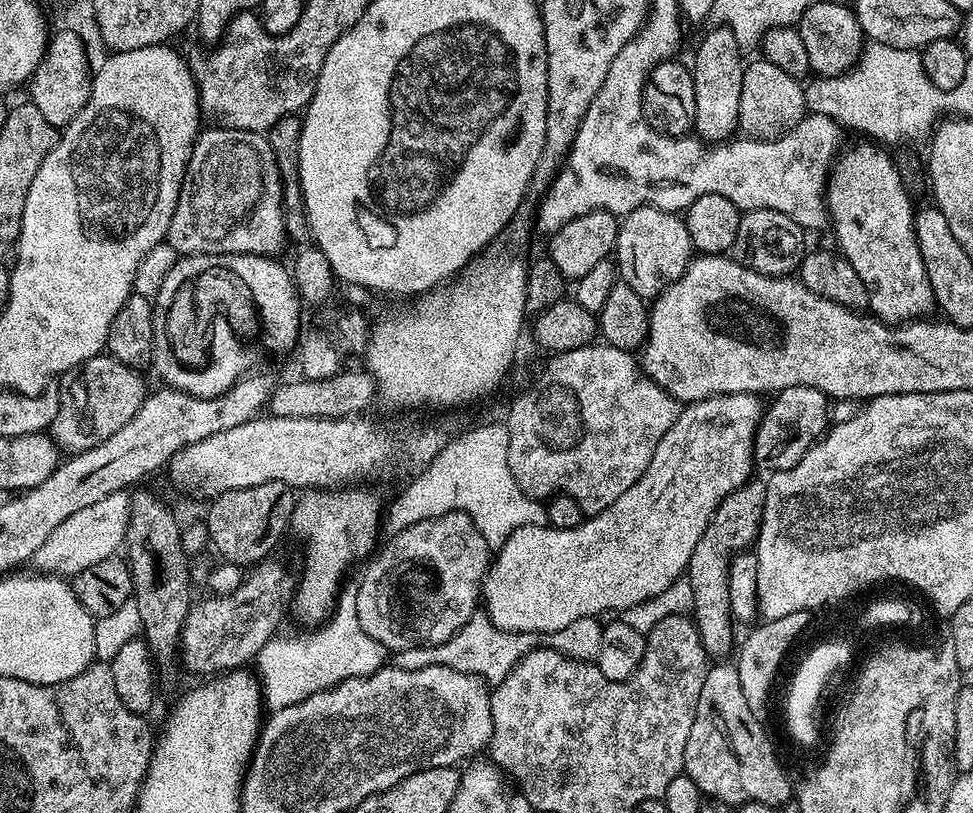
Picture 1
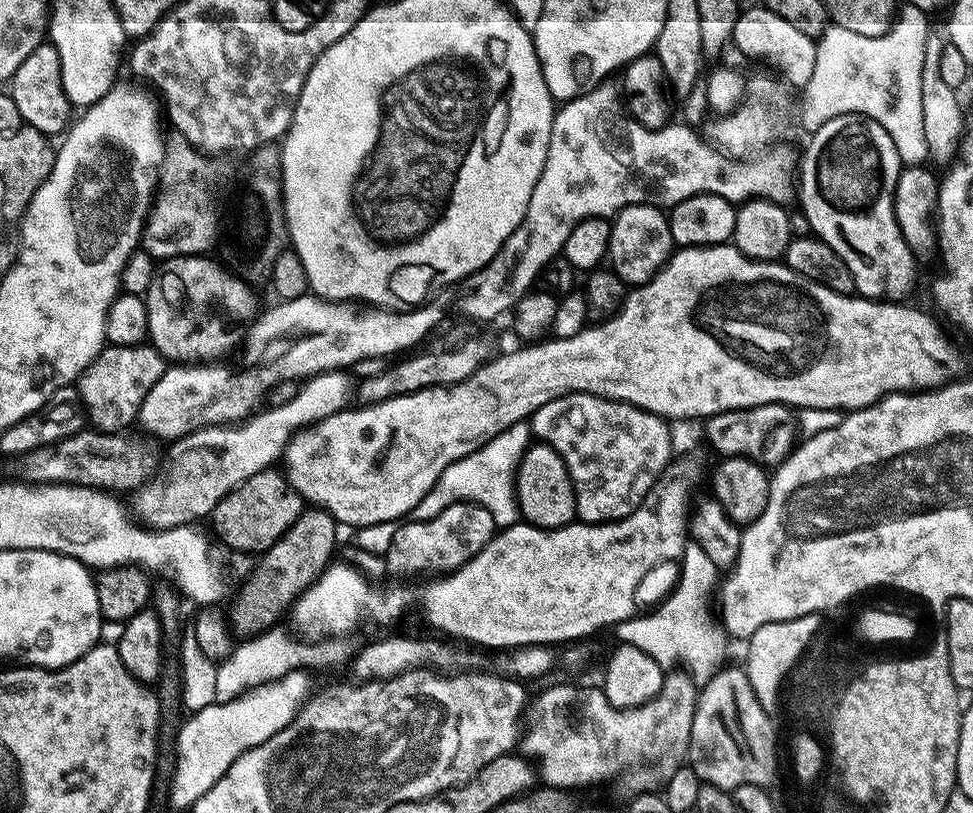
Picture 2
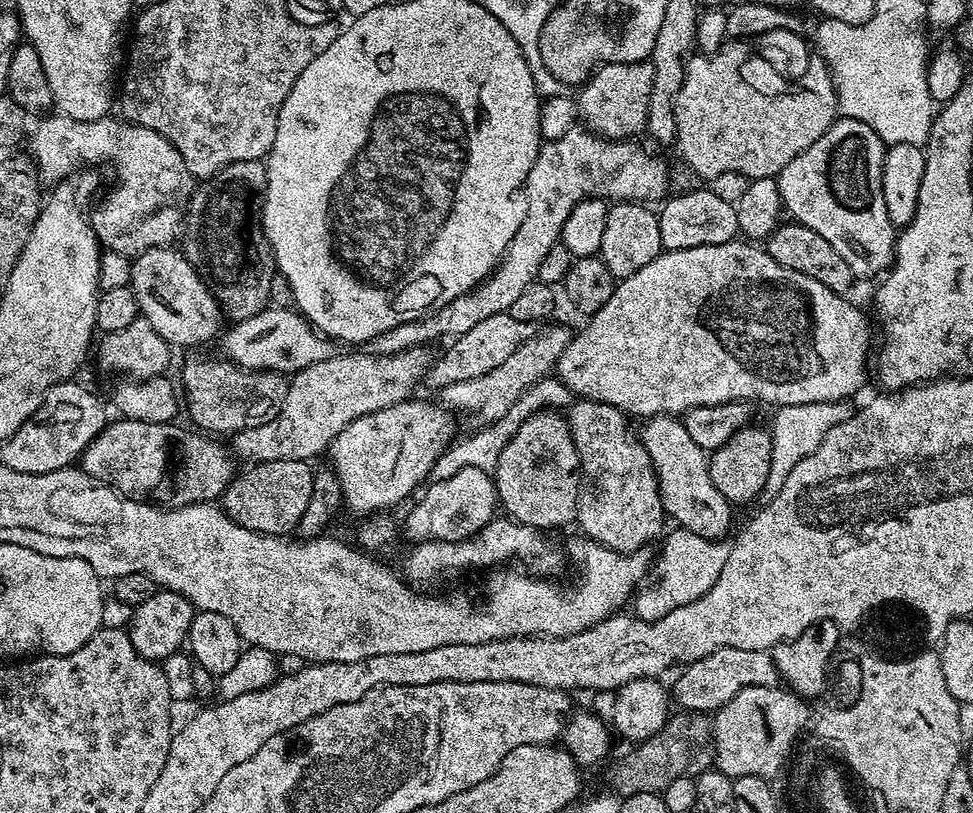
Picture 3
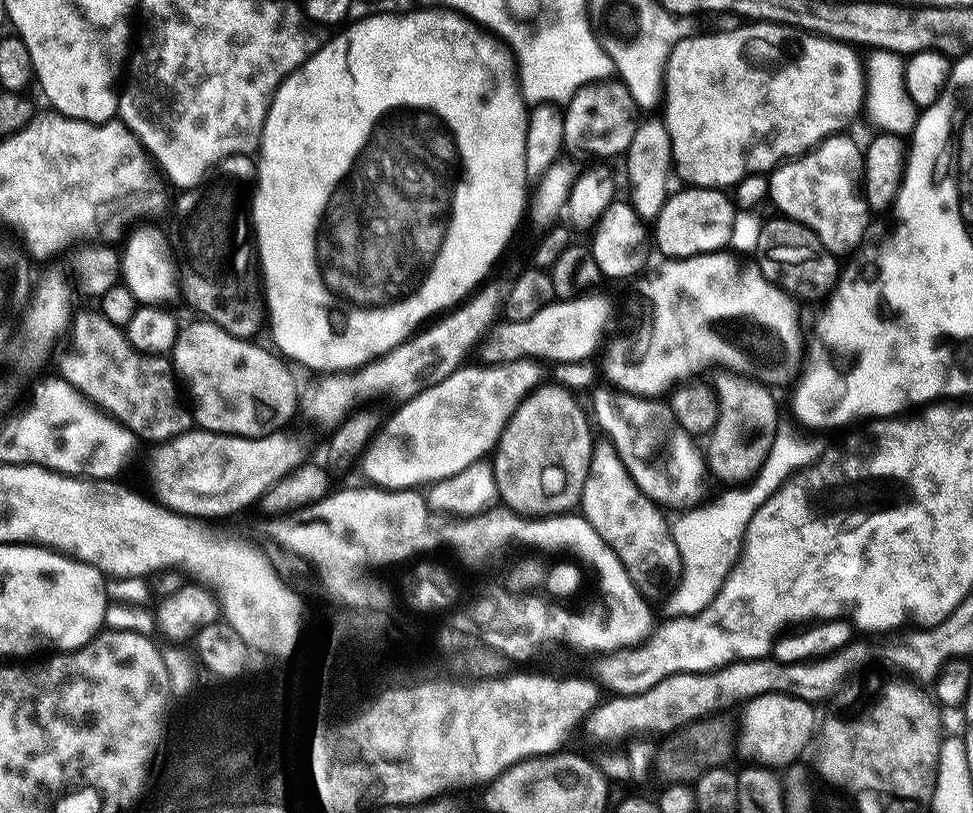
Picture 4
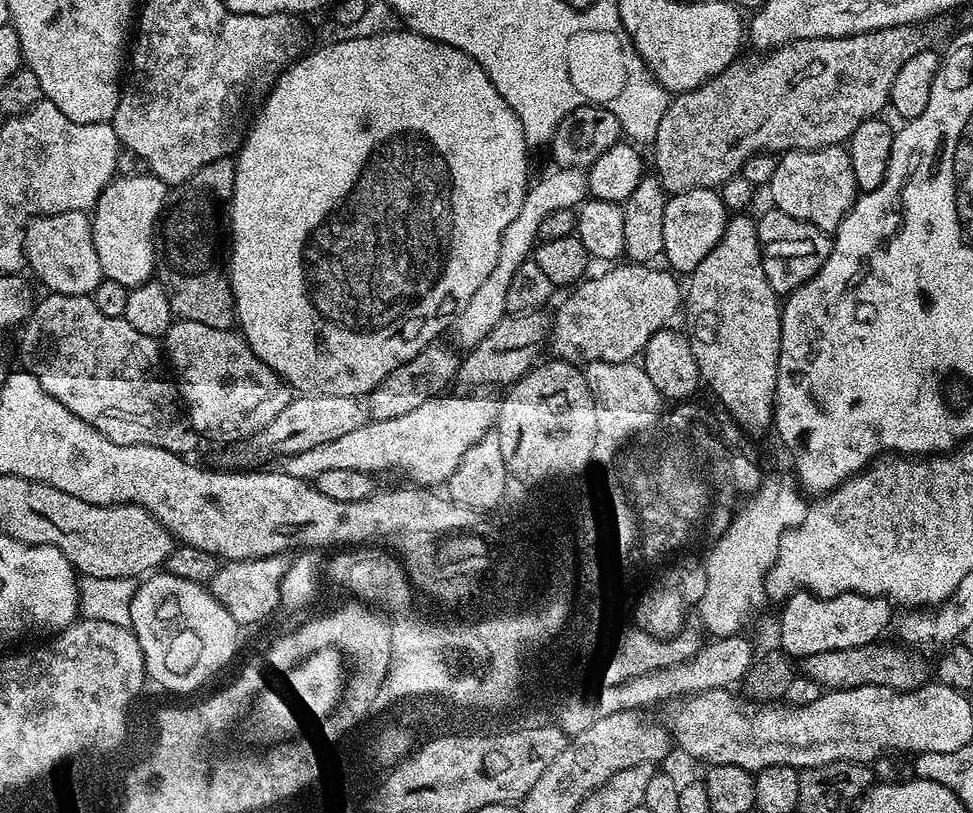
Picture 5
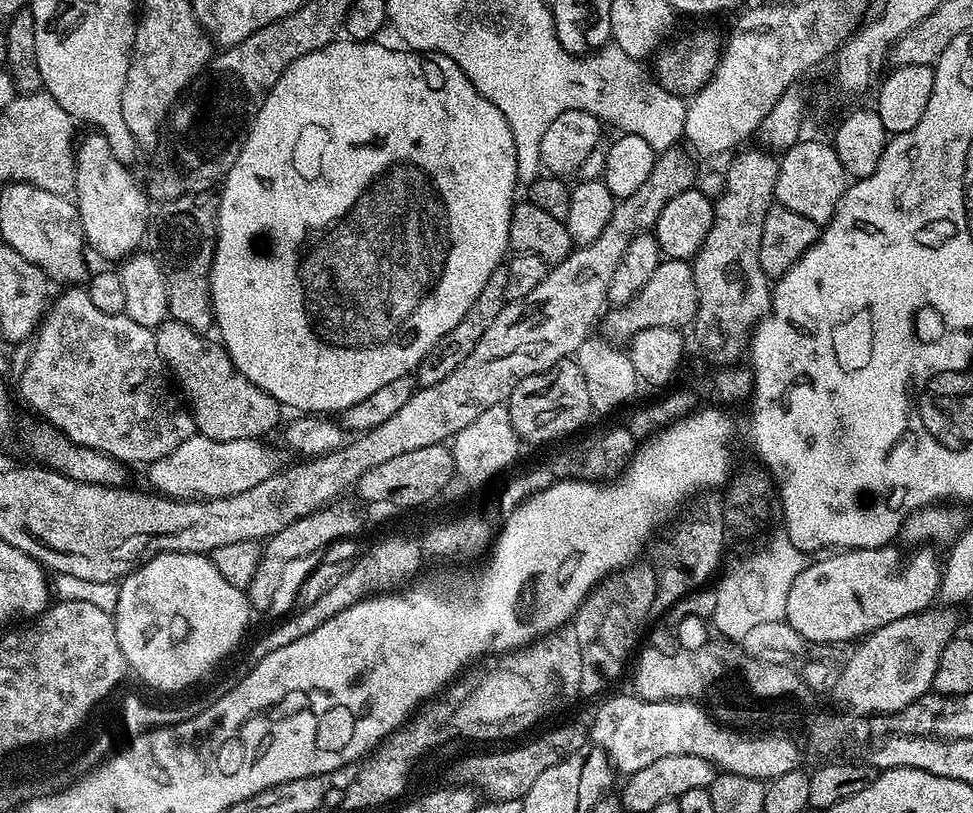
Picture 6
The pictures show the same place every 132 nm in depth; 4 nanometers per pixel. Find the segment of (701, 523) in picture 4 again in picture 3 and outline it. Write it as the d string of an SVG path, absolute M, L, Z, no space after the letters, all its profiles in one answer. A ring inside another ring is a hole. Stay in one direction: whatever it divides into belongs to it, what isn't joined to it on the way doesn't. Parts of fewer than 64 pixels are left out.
M835 400L834 402L782 404L775 409L776 417L773 418L772 424L770 423L772 461L770 462L770 474L766 478L766 486L759 495L761 501L773 500L778 490L782 490L782 482L786 482L790 470L794 470L794 466L798 466L802 458L814 454L814 450L822 446L822 438L826 438L826 434L830 434L830 430L834 430L838 422L846 422L846 418L852 416L854 408L853 405L850 405L848 400ZM679 526L673 529L673 532L671 529L663 537L664 549L660 552L660 561L657 564L655 561L654 575L647 582L641 583L634 596L634 615L639 620L651 624L658 618L670 614L670 610L678 610L702 598L702 594L706 594L710 586L718 582L718 574L722 574L722 566L726 566L729 549L727 543L707 540Z

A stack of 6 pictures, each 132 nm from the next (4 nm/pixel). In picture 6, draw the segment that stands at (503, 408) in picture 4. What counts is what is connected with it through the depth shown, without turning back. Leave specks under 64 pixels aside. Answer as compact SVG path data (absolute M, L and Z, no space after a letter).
M197 434L186 438L182 446L170 450L166 458L158 458L154 463L147 465L147 487L153 493L178 500L217 500L242 494L258 486L258 482L266 482L266 478L280 471L281 467L279 454L274 449L267 448L260 440L218 442L214 438Z

